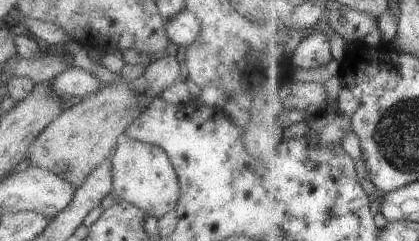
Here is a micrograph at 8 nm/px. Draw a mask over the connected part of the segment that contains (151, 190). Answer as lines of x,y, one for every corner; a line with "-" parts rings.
129,138
114,148
110,163
112,191
117,199
157,220
175,209
179,196
178,180
167,155
159,147

